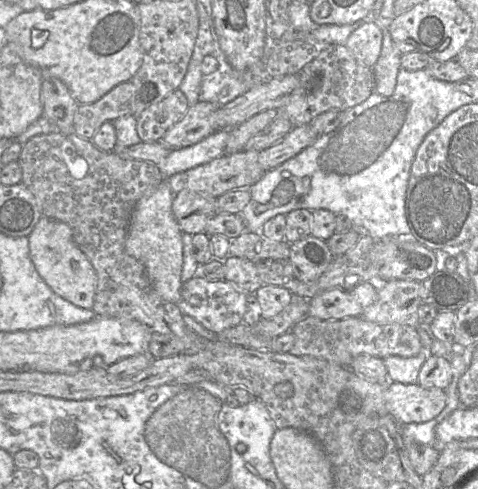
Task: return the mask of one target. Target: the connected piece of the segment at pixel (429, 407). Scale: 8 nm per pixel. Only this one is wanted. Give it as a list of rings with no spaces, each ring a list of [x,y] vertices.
[[[389,382],[385,389],[385,403],[399,424],[423,423],[437,417],[447,403],[445,389],[424,388],[418,383]]]

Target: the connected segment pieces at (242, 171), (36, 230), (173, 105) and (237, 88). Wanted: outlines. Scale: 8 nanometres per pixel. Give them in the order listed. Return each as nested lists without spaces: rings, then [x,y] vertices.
[[[243,150],[234,154],[223,154],[206,164],[176,173],[165,179],[174,194],[182,190],[191,190],[217,198],[231,190],[249,188],[263,177],[266,171],[258,162],[259,152],[257,150]]]
[[[42,216],[28,235],[28,241],[30,258],[52,291],[77,307],[91,309],[97,275],[87,256],[75,243],[71,228],[64,222]]]
[[[180,89],[151,105],[137,117],[136,131],[142,142],[161,142],[165,133],[188,111],[189,103]]]
[[[218,69],[208,76],[203,76],[200,101],[216,106],[225,105],[249,90],[242,81],[242,73],[233,69],[232,74],[221,73]]]

